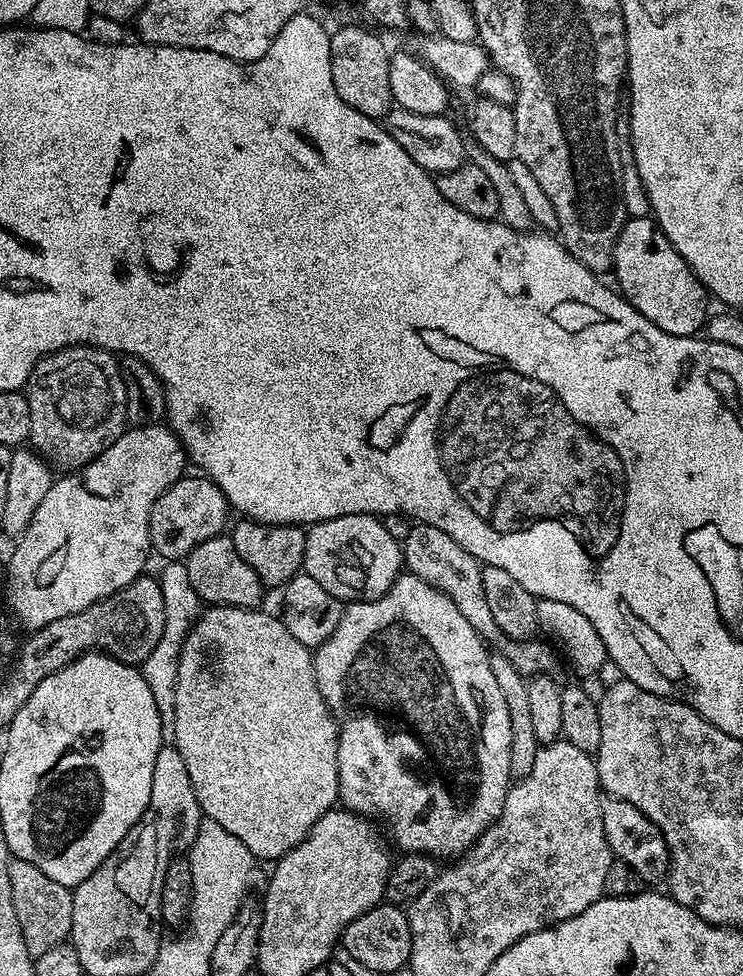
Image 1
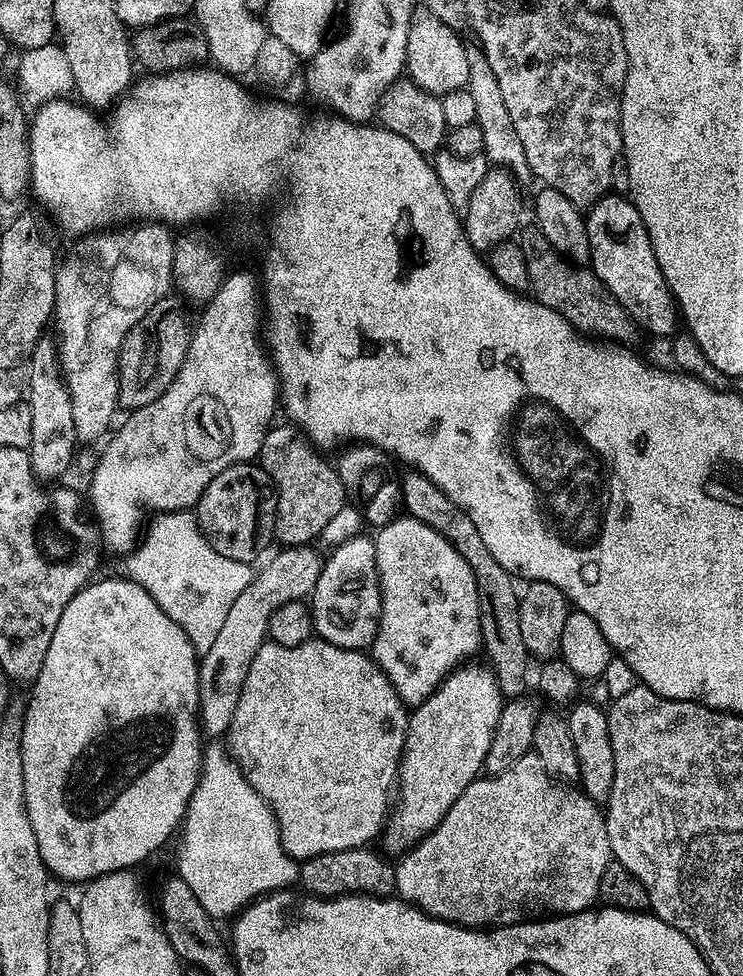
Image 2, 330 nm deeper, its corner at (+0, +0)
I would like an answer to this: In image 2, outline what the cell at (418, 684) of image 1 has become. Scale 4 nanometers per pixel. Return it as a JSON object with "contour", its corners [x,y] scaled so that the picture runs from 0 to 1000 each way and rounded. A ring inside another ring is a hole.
{"contour":[[[548,527],[534,528],[505,546],[507,587],[511,590],[513,631],[498,671],[525,695],[545,722],[559,723],[594,701],[604,689],[620,683],[649,664],[646,618],[638,584],[590,543]]]}

